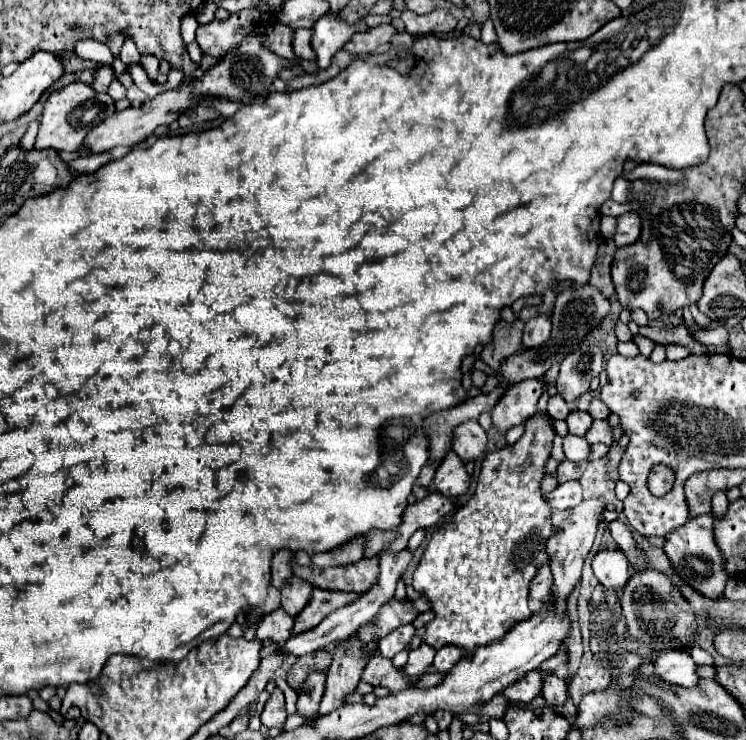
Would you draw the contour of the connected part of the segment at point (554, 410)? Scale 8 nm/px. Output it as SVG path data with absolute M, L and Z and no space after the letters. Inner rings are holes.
M555 395L555 397L551 397L549 399L549 413L551 413L551 417L555 417L555 419L567 419L567 415L569 415L569 409L567 409L567 403L563 401L563 397L559 397L559 395Z

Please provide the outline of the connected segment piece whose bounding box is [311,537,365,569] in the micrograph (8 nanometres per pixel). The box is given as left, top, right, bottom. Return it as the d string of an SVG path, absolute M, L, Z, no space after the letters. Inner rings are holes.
M363 537L359 541L349 541L347 545L341 545L339 549L313 555L311 557L311 565L327 569L327 567L339 567L339 565L355 563L355 561L359 561L363 557L363 547L365 547L365 539Z

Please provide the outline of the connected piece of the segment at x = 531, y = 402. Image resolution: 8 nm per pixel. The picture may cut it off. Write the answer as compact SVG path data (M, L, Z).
M539 379L523 381L507 389L503 399L491 411L493 427L505 435L511 427L525 423L529 417L533 417L541 393L543 385Z

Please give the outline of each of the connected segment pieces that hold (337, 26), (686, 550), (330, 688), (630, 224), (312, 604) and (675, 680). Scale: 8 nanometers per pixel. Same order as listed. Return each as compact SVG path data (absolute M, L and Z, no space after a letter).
M327 13L321 19L317 19L317 23L313 27L311 47L317 53L317 65L321 69L327 69L331 65L333 55L339 49L343 49L343 45L347 43L347 37L351 37L351 33L355 33L355 29L351 25L347 25L345 21L337 19L335 13Z
M711 513L693 517L687 525L675 529L675 533L669 533L663 549L665 549L667 557L673 561L673 567L677 569L677 573L693 589L697 589L707 599L717 599L717 597L723 595L725 583L727 583L729 577L723 569L723 559L725 557L723 557L721 549L715 543L715 537L713 537L713 517L711 517Z
M355 635L343 641L343 647L333 651L333 663L327 673L327 689L321 699L321 715L339 709L345 703L345 695L353 693L361 681L361 671L371 655L365 655L361 643Z
M625 213L617 217L617 233L613 237L617 247L635 243L639 235L641 235L641 217L637 213Z
M315 589L307 607L295 617L295 625L291 629L291 635L297 635L297 633L303 633L303 631L309 631L309 629L317 627L329 613L333 613L335 609L351 603L353 599L357 599L357 597L351 597L349 593Z
M675 649L661 651L655 655L653 663L657 673L673 685L679 685L685 689L693 689L699 685L701 677L697 675L697 665L691 659L691 655L685 651L675 651Z

